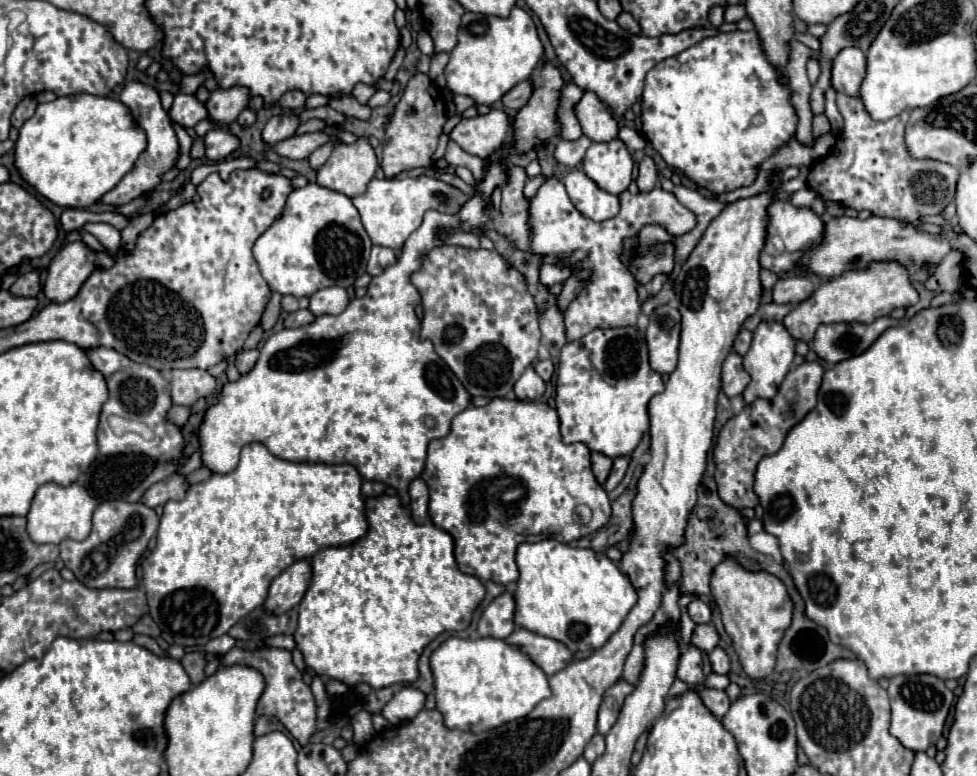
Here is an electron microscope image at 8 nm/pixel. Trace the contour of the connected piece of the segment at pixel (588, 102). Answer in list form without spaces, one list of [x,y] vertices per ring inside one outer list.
[[[584,92],[584,96],[576,104],[576,116],[580,118],[584,136],[588,136],[592,142],[610,142],[618,136],[616,118],[608,110],[608,106],[600,102],[592,92]]]

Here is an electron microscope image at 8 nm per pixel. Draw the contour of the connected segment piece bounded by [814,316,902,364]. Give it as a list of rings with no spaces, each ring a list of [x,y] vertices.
[[[878,318],[872,326],[868,324],[822,324],[814,338],[816,354],[830,364],[858,356],[870,348],[872,338],[876,340],[886,328],[902,324],[894,318]]]

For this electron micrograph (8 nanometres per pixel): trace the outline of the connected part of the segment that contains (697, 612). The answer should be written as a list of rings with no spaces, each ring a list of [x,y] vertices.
[[[694,598],[690,604],[688,604],[688,614],[690,614],[690,618],[694,620],[694,624],[706,624],[706,622],[710,622],[710,608],[708,608],[708,604],[704,602],[704,600],[700,600],[700,598]]]

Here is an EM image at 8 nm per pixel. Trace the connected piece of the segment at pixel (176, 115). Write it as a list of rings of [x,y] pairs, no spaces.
[[[176,94],[174,96],[174,104],[168,112],[170,120],[180,124],[182,128],[194,128],[200,120],[204,120],[208,114],[206,114],[206,108],[204,104],[200,104],[194,96],[188,96],[188,94]]]

